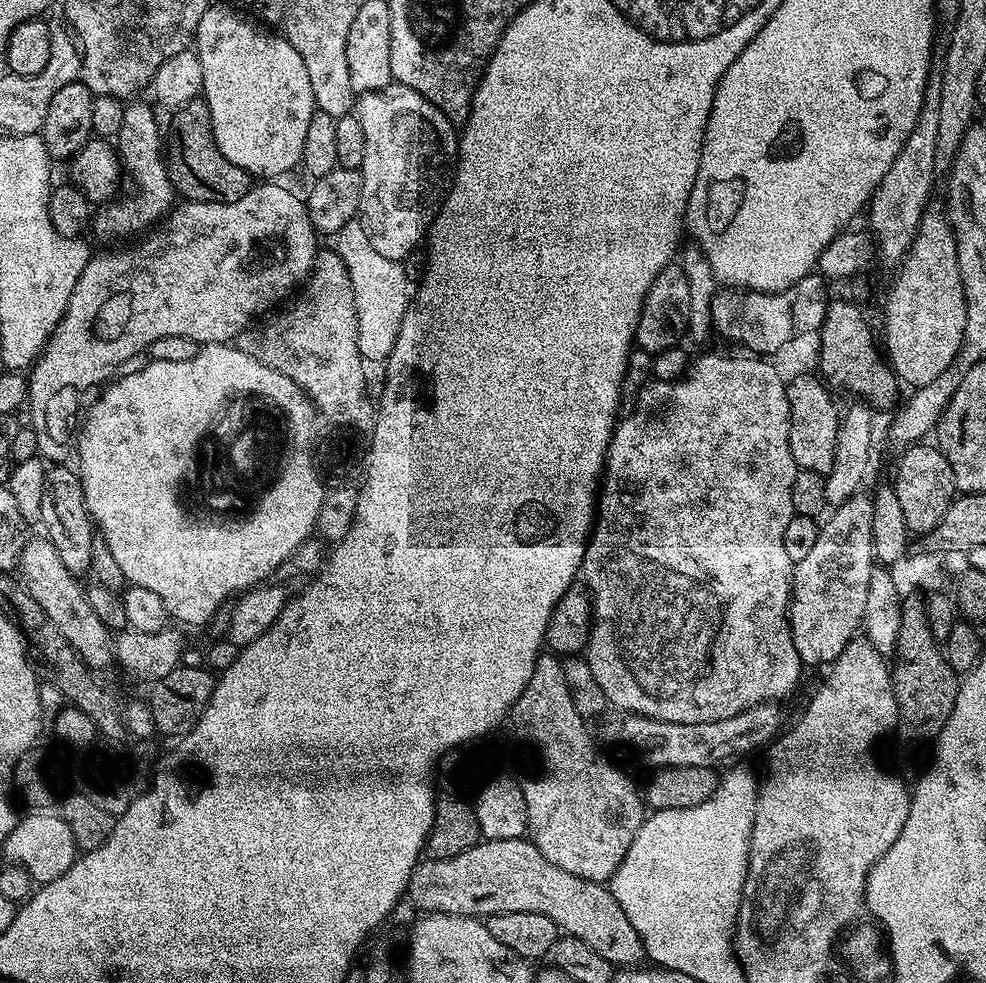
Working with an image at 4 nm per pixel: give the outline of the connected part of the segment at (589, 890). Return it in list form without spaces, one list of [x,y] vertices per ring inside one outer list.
[[[481,839],[472,848],[455,854],[445,860],[424,858],[412,871],[408,883],[407,899],[412,899],[421,909],[421,913],[449,912],[455,916],[474,916],[487,918],[503,912],[529,912],[530,914],[546,914],[550,922],[556,924],[561,933],[578,938],[590,946],[604,960],[609,960],[613,966],[640,966],[645,963],[646,953],[644,943],[630,926],[630,918],[622,910],[622,906],[614,898],[611,887],[605,886],[599,880],[578,878],[574,874],[566,874],[554,862],[550,862],[536,849],[531,839],[519,840],[486,840]]]

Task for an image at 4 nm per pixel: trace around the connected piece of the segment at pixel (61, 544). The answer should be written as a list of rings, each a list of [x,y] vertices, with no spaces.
[[[52,466],[45,474],[45,488],[42,490],[42,512],[39,523],[44,526],[43,535],[58,550],[58,558],[70,570],[70,574],[80,578],[92,567],[92,542],[94,525],[84,504],[84,491],[79,475],[68,466]]]

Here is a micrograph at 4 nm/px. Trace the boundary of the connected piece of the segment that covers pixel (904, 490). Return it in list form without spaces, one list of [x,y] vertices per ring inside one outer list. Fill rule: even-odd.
[[[932,442],[909,444],[899,453],[899,456],[894,491],[898,503],[902,505],[902,515],[906,517],[906,526],[912,534],[931,532],[938,526],[958,492],[956,479],[950,470],[950,462],[940,453],[939,447]]]

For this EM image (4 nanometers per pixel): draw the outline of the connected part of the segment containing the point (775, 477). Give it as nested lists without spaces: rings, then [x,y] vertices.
[[[704,356],[700,361],[693,363],[687,373],[678,380],[671,382],[667,380],[653,379],[652,384],[648,384],[636,396],[636,405],[632,408],[632,413],[628,417],[621,419],[612,430],[612,440],[608,444],[608,455],[604,457],[604,474],[602,477],[602,487],[598,493],[598,511],[594,517],[595,524],[592,535],[588,538],[588,549],[584,555],[582,565],[582,580],[586,585],[597,613],[605,612],[608,616],[616,619],[616,632],[620,638],[620,656],[616,652],[608,652],[604,660],[608,664],[594,667],[594,679],[598,681],[598,686],[602,686],[602,694],[606,694],[609,705],[624,714],[635,714],[637,716],[649,716],[655,720],[665,720],[666,722],[714,722],[718,718],[730,718],[742,710],[752,708],[756,704],[765,702],[783,701],[783,696],[788,696],[800,684],[800,671],[802,665],[800,655],[794,646],[792,637],[792,626],[790,623],[790,597],[792,594],[792,574],[794,565],[790,554],[786,554],[786,526],[790,526],[793,516],[796,515],[794,506],[791,505],[791,487],[794,486],[797,466],[794,458],[790,454],[790,402],[788,401],[788,385],[785,377],[780,377],[780,372],[772,364],[767,364],[764,358],[749,358],[744,356]]]

